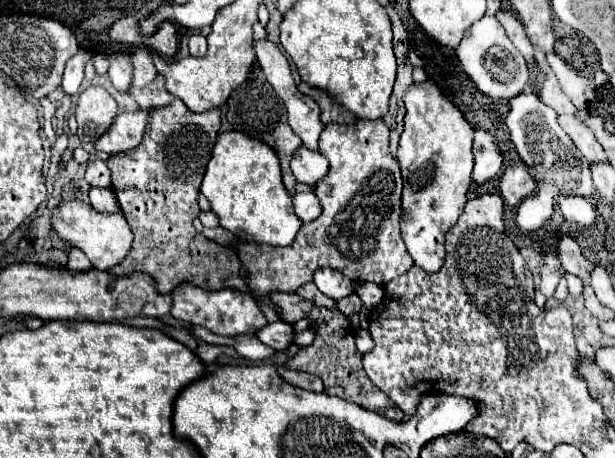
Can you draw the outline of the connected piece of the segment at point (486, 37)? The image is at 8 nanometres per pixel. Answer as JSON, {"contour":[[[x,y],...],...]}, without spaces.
{"contour":[[[484,16],[478,20],[470,30],[466,30],[460,46],[456,48],[456,56],[460,60],[460,66],[466,70],[466,74],[474,80],[478,90],[482,90],[486,96],[494,100],[510,100],[516,94],[520,94],[528,82],[528,68],[526,60],[520,54],[520,50],[510,42],[500,22],[492,16]]]}

